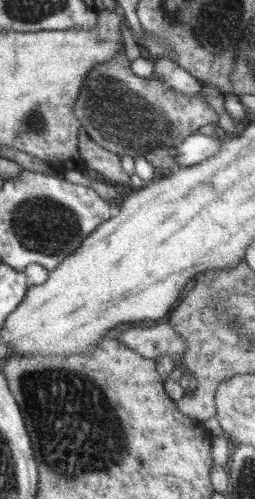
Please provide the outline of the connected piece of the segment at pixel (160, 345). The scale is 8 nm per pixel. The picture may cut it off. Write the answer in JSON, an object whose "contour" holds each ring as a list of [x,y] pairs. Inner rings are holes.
{"contour":[[[157,323],[147,325],[131,324],[118,333],[118,340],[134,349],[140,356],[157,360],[168,355],[178,364],[187,350],[186,339],[183,339],[170,324]]]}

